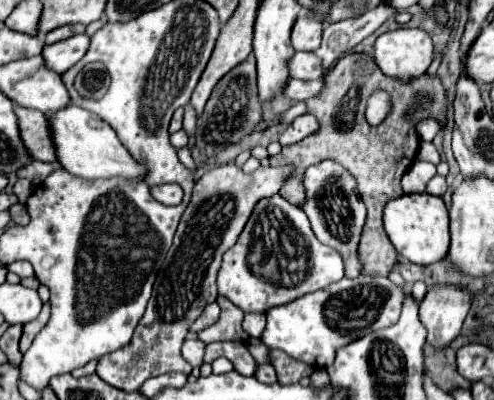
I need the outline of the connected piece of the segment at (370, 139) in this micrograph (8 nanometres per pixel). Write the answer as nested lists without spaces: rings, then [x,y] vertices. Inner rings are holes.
[[[344,55],[334,69],[328,71],[326,75],[326,85],[324,89],[320,91],[320,95],[312,97],[312,99],[306,99],[304,101],[306,107],[308,107],[308,113],[312,113],[316,119],[318,119],[318,125],[320,129],[308,137],[304,137],[302,141],[298,143],[292,143],[288,147],[282,147],[282,151],[276,155],[276,157],[270,157],[270,165],[276,165],[276,167],[284,167],[284,165],[292,165],[294,171],[292,175],[286,179],[286,183],[282,185],[280,189],[280,195],[284,199],[288,199],[290,203],[302,207],[304,201],[306,201],[306,189],[304,189],[304,183],[302,183],[302,177],[304,177],[304,171],[314,165],[314,163],[320,163],[324,159],[334,159],[336,163],[340,163],[342,167],[346,167],[354,177],[356,177],[356,183],[358,183],[358,193],[360,197],[364,199],[364,205],[368,209],[368,217],[366,217],[366,225],[362,229],[362,235],[360,235],[360,243],[358,243],[358,259],[362,263],[362,275],[366,275],[368,271],[378,271],[382,275],[388,275],[396,263],[398,263],[398,253],[394,249],[394,245],[390,243],[386,231],[384,231],[384,221],[382,221],[382,213],[384,213],[384,207],[390,199],[396,199],[400,195],[404,195],[402,191],[402,185],[400,185],[400,179],[404,175],[404,171],[408,171],[408,167],[412,165],[414,157],[416,157],[416,151],[418,151],[418,145],[420,145],[420,137],[418,137],[418,131],[416,131],[416,123],[422,121],[422,119],[436,119],[440,123],[440,127],[444,129],[446,125],[446,107],[448,107],[448,93],[446,93],[446,87],[442,85],[442,81],[436,77],[436,75],[420,75],[418,79],[412,79],[408,83],[400,83],[398,79],[394,77],[388,77],[380,71],[380,67],[376,67],[374,59],[370,55]],[[374,91],[386,91],[390,95],[390,113],[386,115],[386,119],[380,123],[380,125],[370,125],[366,121],[366,103],[370,99],[370,95]],[[416,93],[426,93],[432,97],[432,103],[428,103],[422,111],[418,111],[416,115],[412,117],[404,117],[404,109],[406,105],[412,101],[412,97]]]

